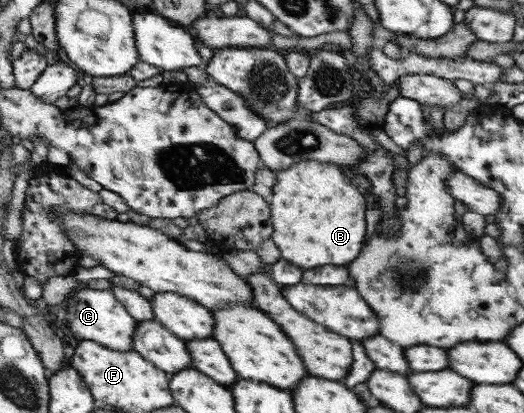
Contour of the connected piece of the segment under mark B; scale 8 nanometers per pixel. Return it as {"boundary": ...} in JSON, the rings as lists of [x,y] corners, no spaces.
{"boundary":[[[303,160],[286,170],[277,171],[277,183],[272,197],[273,223],[276,232],[273,239],[278,248],[282,250],[282,256],[294,264],[298,264],[304,270],[316,269],[316,266],[326,264],[350,264],[358,258],[364,240],[367,238],[366,230],[366,197],[362,190],[351,183],[349,176],[339,164],[323,163],[317,160]]]}

